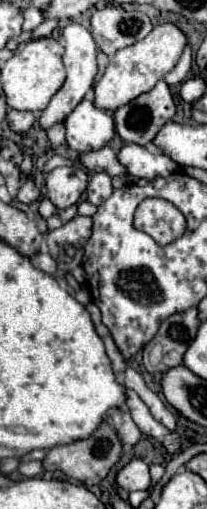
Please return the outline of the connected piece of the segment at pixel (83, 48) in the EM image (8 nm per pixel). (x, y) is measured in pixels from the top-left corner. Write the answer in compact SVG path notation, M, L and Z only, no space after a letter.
M69 23L63 29L63 45L65 45L65 55L63 55L63 63L65 63L65 71L67 71L67 79L63 83L63 87L55 93L55 97L51 99L49 107L41 113L39 117L39 125L41 129L47 131L47 127L53 127L55 123L63 123L67 119L67 115L85 99L87 91L91 89L95 75L97 75L97 47L95 41L89 33L89 29L85 29L79 23Z

